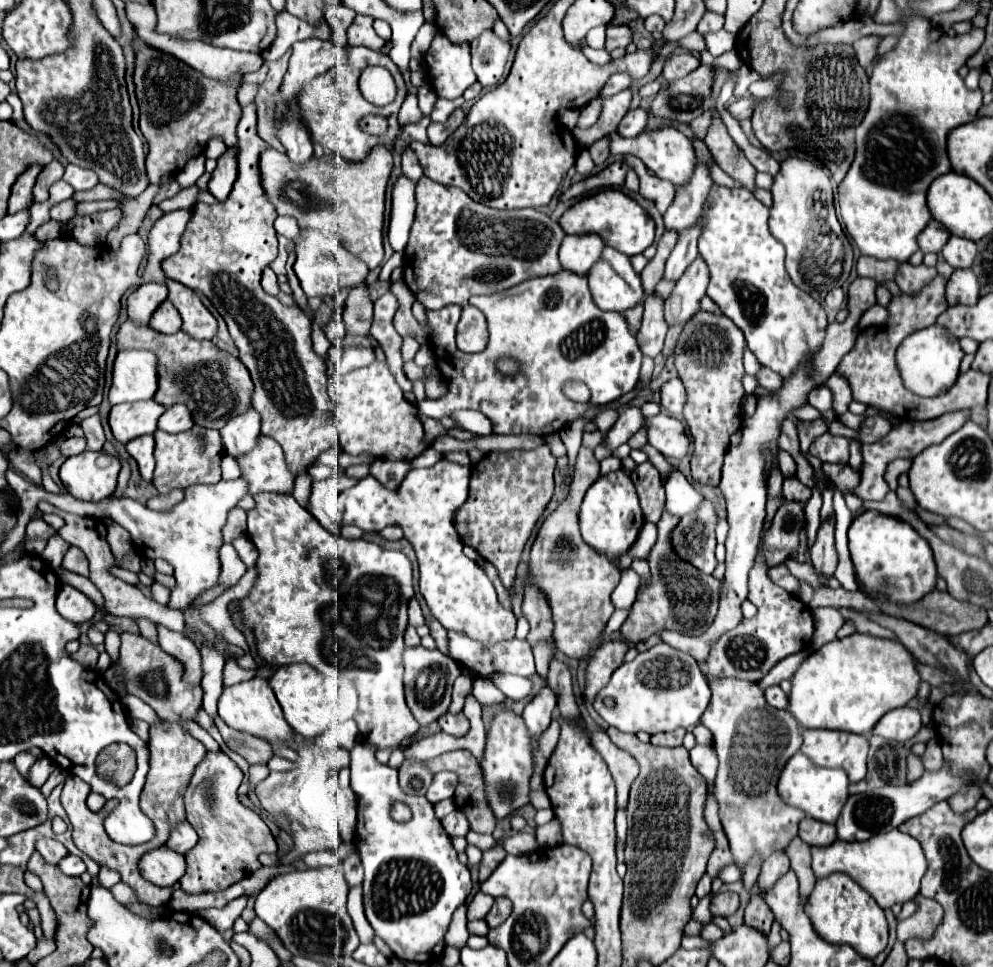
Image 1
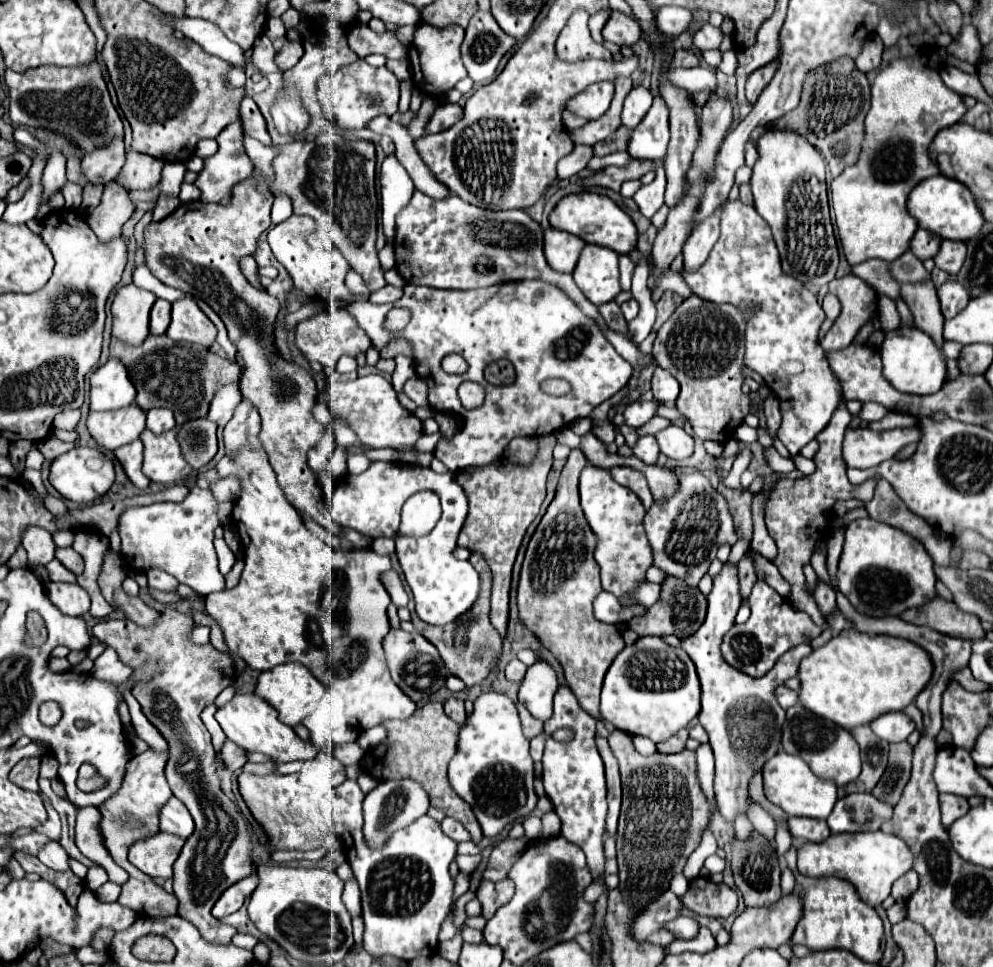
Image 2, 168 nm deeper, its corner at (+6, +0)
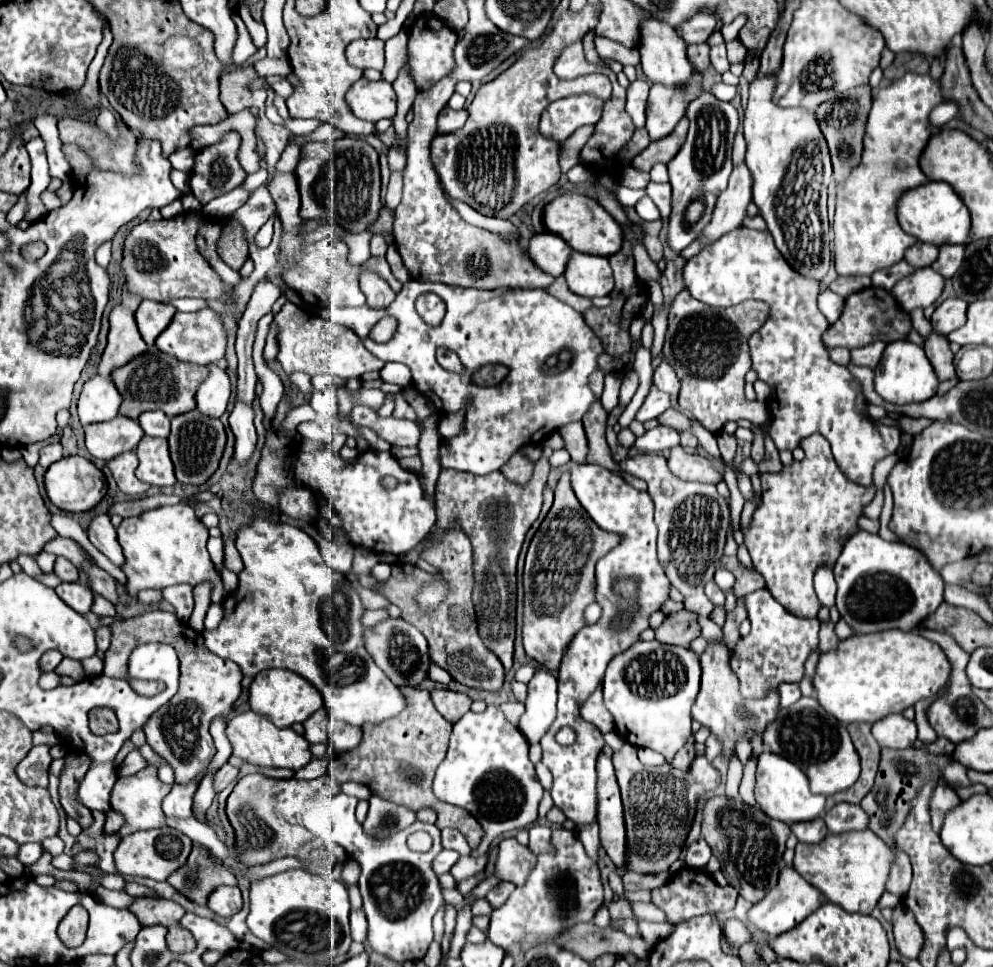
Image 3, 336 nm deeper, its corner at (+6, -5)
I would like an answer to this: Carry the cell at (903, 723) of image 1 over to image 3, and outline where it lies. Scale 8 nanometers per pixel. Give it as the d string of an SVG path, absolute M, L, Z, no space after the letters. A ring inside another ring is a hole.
M894 713L872 725L872 735L880 747L908 749L916 741L916 723Z

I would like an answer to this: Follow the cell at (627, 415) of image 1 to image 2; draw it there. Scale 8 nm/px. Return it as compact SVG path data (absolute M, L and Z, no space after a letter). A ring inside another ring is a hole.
M636 400L632 404L626 406L624 410L624 420L626 420L626 426L630 428L640 428L642 424L646 424L654 414L656 414L656 408L658 408L658 402L644 402L644 400Z

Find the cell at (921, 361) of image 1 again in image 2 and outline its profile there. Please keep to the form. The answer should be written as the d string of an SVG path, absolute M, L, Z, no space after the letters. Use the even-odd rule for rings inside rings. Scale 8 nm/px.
M900 326L892 332L886 332L880 352L882 352L882 364L884 364L884 378L900 392L936 394L946 382L948 368L946 368L946 360L942 358L940 348L934 344L934 340L926 332L918 328Z

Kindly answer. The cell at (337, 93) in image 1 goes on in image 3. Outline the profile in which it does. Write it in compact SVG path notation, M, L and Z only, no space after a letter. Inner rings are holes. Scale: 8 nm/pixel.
M358 79L358 83L354 83L354 87L348 91L346 101L350 103L354 115L364 121L376 123L380 119L392 119L396 115L396 93L384 79Z

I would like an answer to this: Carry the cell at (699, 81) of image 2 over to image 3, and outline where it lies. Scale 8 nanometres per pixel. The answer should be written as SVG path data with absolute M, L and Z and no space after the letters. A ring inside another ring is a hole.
M718 83L718 85L714 85L714 89L712 89L712 93L714 93L718 99L722 99L722 101L732 101L732 99L736 97L736 91L738 91L738 87L726 85L726 83Z

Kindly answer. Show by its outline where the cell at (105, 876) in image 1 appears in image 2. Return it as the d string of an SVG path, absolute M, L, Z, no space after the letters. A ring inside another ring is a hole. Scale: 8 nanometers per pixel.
M80 806L76 816L76 846L78 850L90 858L94 864L102 866L108 874L108 880L116 884L124 884L128 874L114 864L108 850L102 846L102 838L98 838L98 808L96 806Z

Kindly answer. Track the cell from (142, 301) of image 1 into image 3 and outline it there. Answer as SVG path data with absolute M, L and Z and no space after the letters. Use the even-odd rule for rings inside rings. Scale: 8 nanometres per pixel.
M122 305L114 307L110 313L110 333L108 345L98 363L98 375L106 377L114 369L130 363L134 357L148 351L148 345L138 337L138 327L134 323L134 313Z

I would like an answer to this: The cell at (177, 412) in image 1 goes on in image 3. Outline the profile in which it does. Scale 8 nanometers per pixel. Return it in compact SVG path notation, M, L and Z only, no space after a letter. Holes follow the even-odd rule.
M146 411L138 417L140 427L150 437L168 437L170 435L170 419L162 415L162 411Z

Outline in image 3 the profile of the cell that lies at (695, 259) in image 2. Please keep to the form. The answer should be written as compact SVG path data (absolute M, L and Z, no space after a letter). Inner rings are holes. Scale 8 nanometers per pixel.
M740 163L734 167L728 189L718 197L712 221L702 231L700 237L708 243L714 243L724 233L738 229L746 217L746 207L750 205L750 201L752 201L752 175L746 163Z

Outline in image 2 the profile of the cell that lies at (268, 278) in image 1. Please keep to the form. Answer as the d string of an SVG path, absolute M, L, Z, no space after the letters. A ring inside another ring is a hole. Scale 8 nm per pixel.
M252 256L250 258L242 258L242 272L244 272L244 276L248 278L250 284L254 284L256 288L262 288L260 280L258 280L258 264L256 264L256 260Z

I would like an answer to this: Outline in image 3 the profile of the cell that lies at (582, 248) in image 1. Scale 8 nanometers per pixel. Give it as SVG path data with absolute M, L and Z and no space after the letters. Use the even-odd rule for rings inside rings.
M554 233L532 235L528 243L528 257L532 259L532 263L536 263L542 271L550 273L552 277L564 273L570 251L572 249L566 245L566 241L562 241Z

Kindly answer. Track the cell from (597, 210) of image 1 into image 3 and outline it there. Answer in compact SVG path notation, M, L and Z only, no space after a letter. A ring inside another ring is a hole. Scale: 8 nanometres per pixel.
M562 195L544 207L544 225L550 233L562 237L574 251L590 255L614 255L622 247L622 227L614 217L586 195Z

